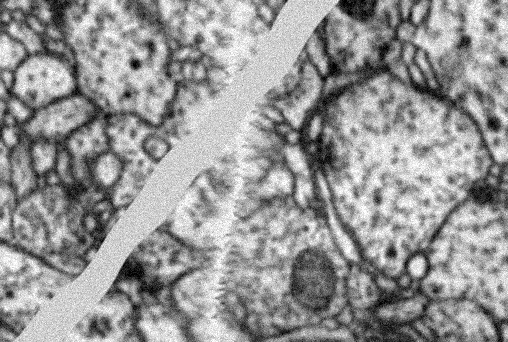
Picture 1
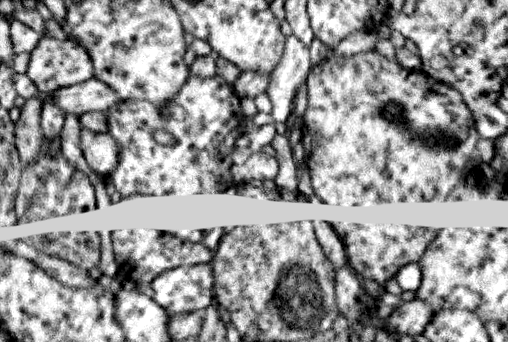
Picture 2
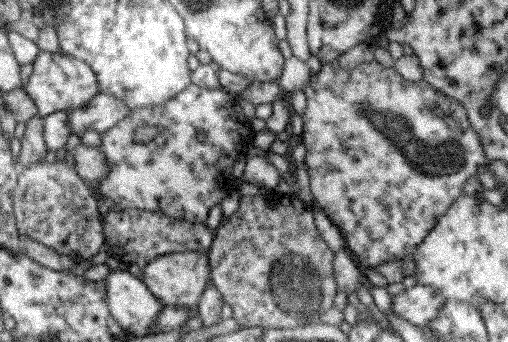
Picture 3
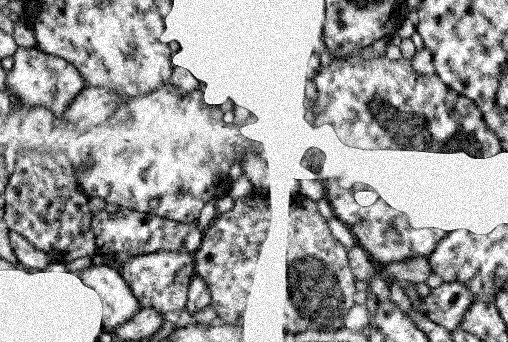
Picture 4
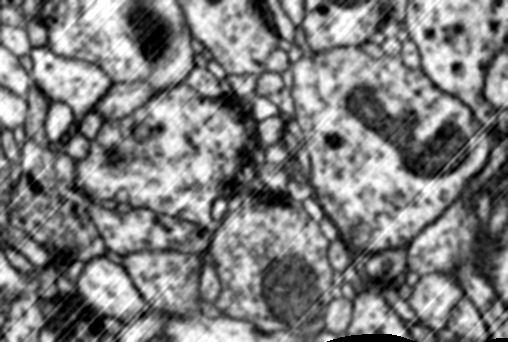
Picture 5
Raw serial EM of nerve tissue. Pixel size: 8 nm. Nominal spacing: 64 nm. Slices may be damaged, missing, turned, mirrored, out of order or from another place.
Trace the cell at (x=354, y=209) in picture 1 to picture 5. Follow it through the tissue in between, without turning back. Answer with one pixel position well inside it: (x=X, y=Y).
(x=388, y=153)

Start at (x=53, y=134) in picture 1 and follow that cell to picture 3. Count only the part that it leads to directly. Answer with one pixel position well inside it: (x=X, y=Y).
(x=103, y=112)

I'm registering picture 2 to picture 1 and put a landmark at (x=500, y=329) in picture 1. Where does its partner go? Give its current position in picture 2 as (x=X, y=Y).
(x=495, y=339)

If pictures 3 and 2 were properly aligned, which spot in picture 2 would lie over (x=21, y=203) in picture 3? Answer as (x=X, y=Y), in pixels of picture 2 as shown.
(x=21, y=194)

